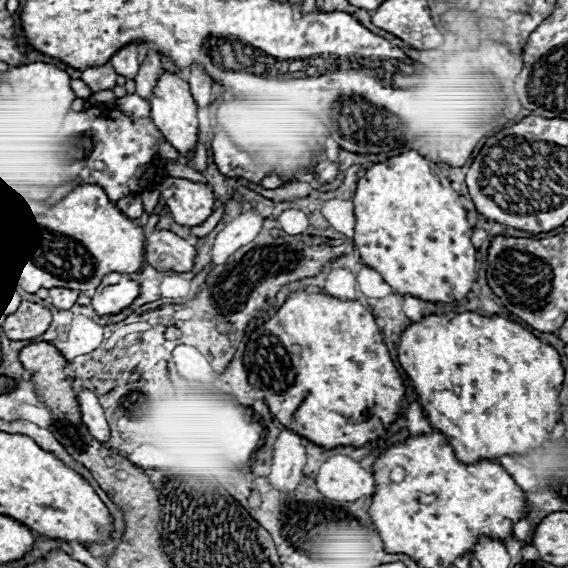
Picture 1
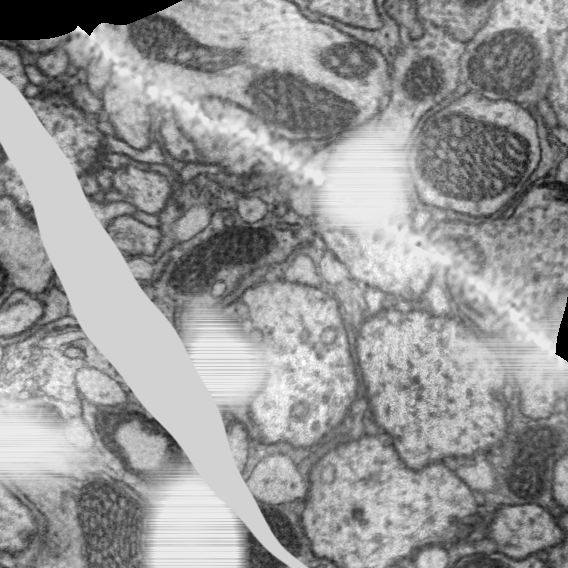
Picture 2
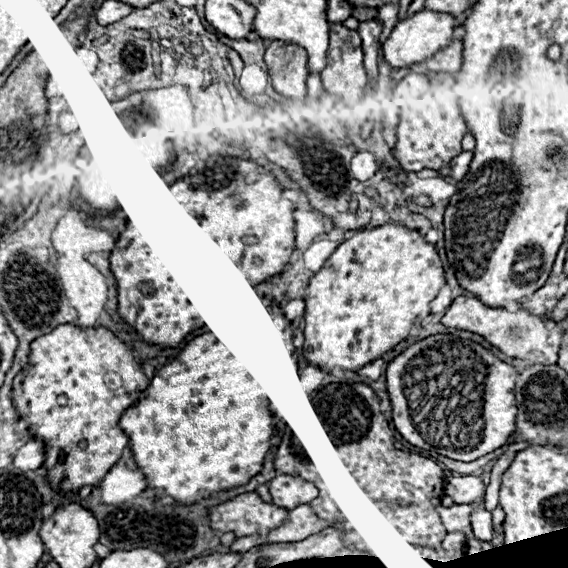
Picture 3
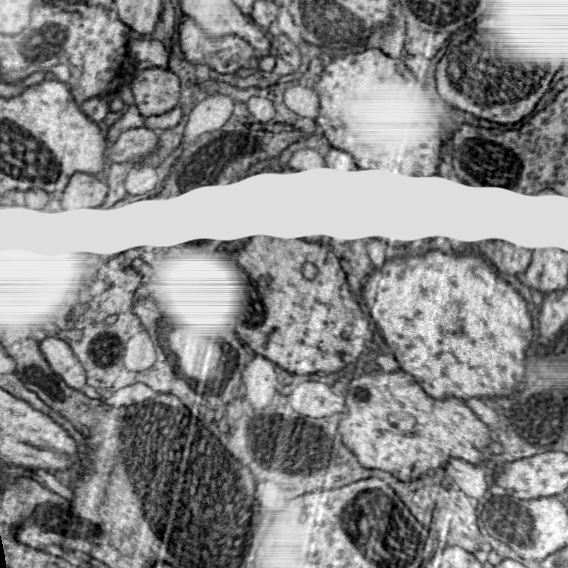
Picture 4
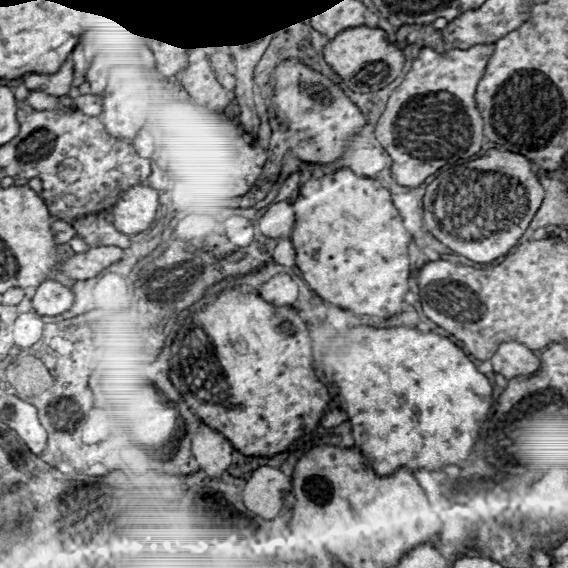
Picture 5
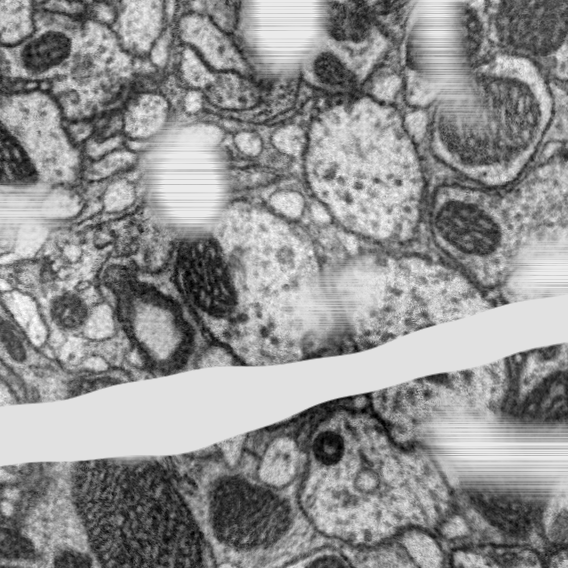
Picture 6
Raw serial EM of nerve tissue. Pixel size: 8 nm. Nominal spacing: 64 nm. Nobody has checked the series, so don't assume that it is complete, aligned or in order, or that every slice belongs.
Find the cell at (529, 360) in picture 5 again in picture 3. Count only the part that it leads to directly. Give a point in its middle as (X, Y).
(287, 491)

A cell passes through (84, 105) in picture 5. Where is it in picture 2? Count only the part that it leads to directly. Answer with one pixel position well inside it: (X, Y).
(86, 100)

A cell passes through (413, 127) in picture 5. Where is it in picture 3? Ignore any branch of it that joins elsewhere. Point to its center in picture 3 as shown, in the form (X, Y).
(521, 336)

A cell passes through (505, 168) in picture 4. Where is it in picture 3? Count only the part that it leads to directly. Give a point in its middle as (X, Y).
(344, 430)

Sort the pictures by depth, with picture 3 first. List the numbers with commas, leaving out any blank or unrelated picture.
3, 2, 1, 4, 6, 5

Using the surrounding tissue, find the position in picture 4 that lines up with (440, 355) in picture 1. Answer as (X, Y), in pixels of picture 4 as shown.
(412, 307)

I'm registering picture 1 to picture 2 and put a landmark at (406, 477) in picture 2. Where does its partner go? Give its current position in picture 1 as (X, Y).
(472, 478)

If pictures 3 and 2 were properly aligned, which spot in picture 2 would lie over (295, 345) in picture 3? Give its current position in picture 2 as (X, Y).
(408, 314)

